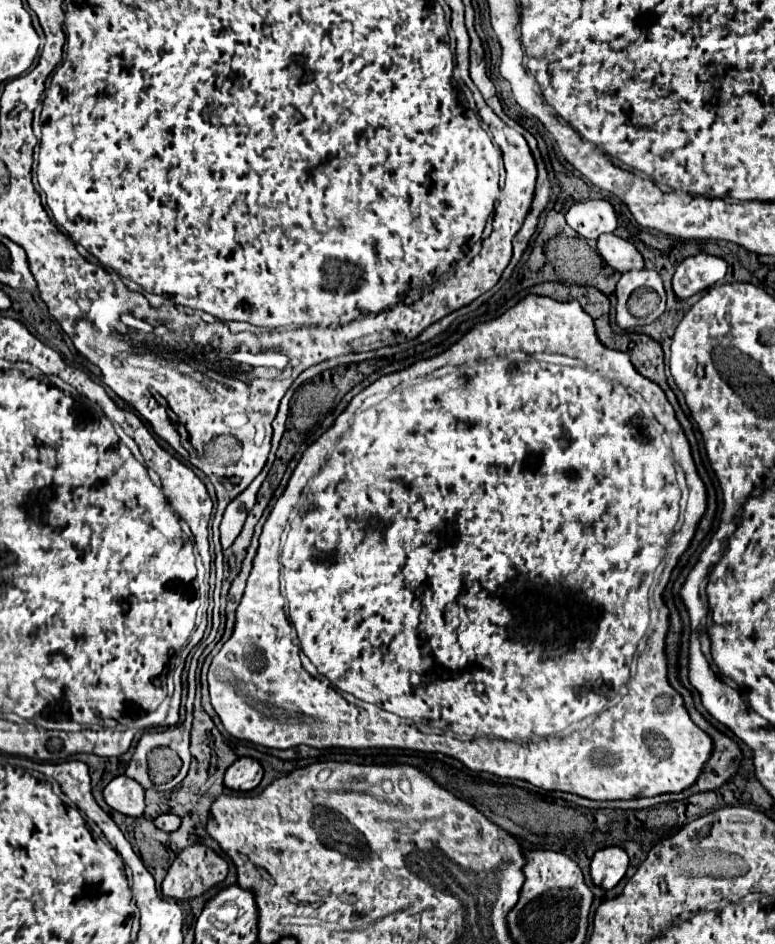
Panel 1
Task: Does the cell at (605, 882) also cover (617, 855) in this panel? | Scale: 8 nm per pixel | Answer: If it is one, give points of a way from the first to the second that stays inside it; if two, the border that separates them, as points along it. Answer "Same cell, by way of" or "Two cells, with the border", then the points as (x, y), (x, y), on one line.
Same cell, by way of (615, 876)

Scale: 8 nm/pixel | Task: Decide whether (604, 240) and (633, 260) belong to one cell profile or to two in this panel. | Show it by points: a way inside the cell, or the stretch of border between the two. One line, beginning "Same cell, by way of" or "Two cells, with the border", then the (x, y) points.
Same cell, by way of (622, 251)

